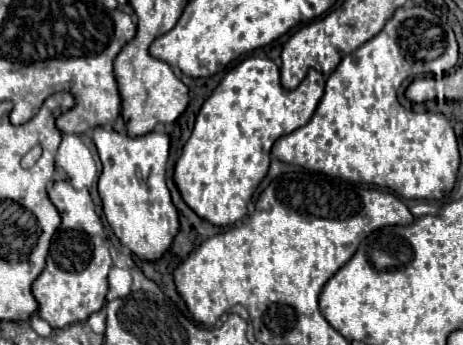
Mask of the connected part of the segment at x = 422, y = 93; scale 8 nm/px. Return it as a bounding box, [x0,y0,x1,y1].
[406,78,436,102]

